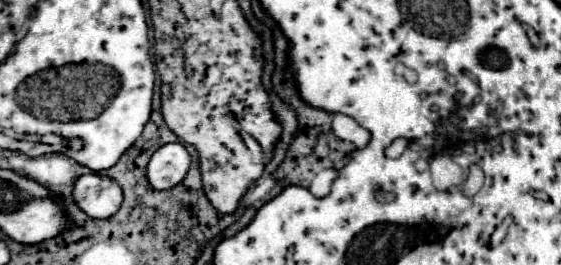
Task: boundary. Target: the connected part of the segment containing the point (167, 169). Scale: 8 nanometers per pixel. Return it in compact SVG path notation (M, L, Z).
M167 143L157 149L147 165L147 179L153 189L171 189L185 179L191 155L181 143Z

